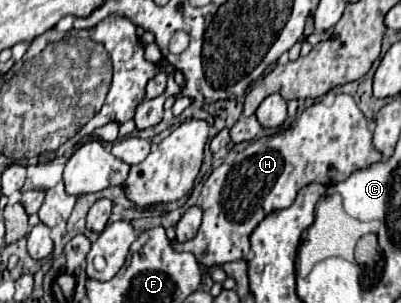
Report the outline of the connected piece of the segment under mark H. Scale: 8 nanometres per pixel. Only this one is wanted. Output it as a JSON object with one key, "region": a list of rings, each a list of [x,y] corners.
{"region":[[[336,95],[332,105],[316,103],[308,107],[286,131],[252,141],[244,151],[236,153],[234,163],[230,165],[222,163],[210,173],[208,181],[202,187],[202,195],[200,195],[200,207],[204,211],[204,219],[198,229],[198,235],[192,241],[186,241],[184,245],[174,241],[174,249],[192,253],[196,261],[204,267],[214,267],[214,265],[224,265],[230,261],[244,259],[250,251],[250,233],[254,231],[254,227],[268,213],[290,207],[296,199],[296,193],[302,187],[310,183],[336,185],[344,181],[346,177],[350,177],[354,171],[364,169],[380,159],[382,159],[382,153],[376,151],[372,145],[372,131],[368,129],[368,123],[362,111],[358,109],[356,101],[350,95]]]}

